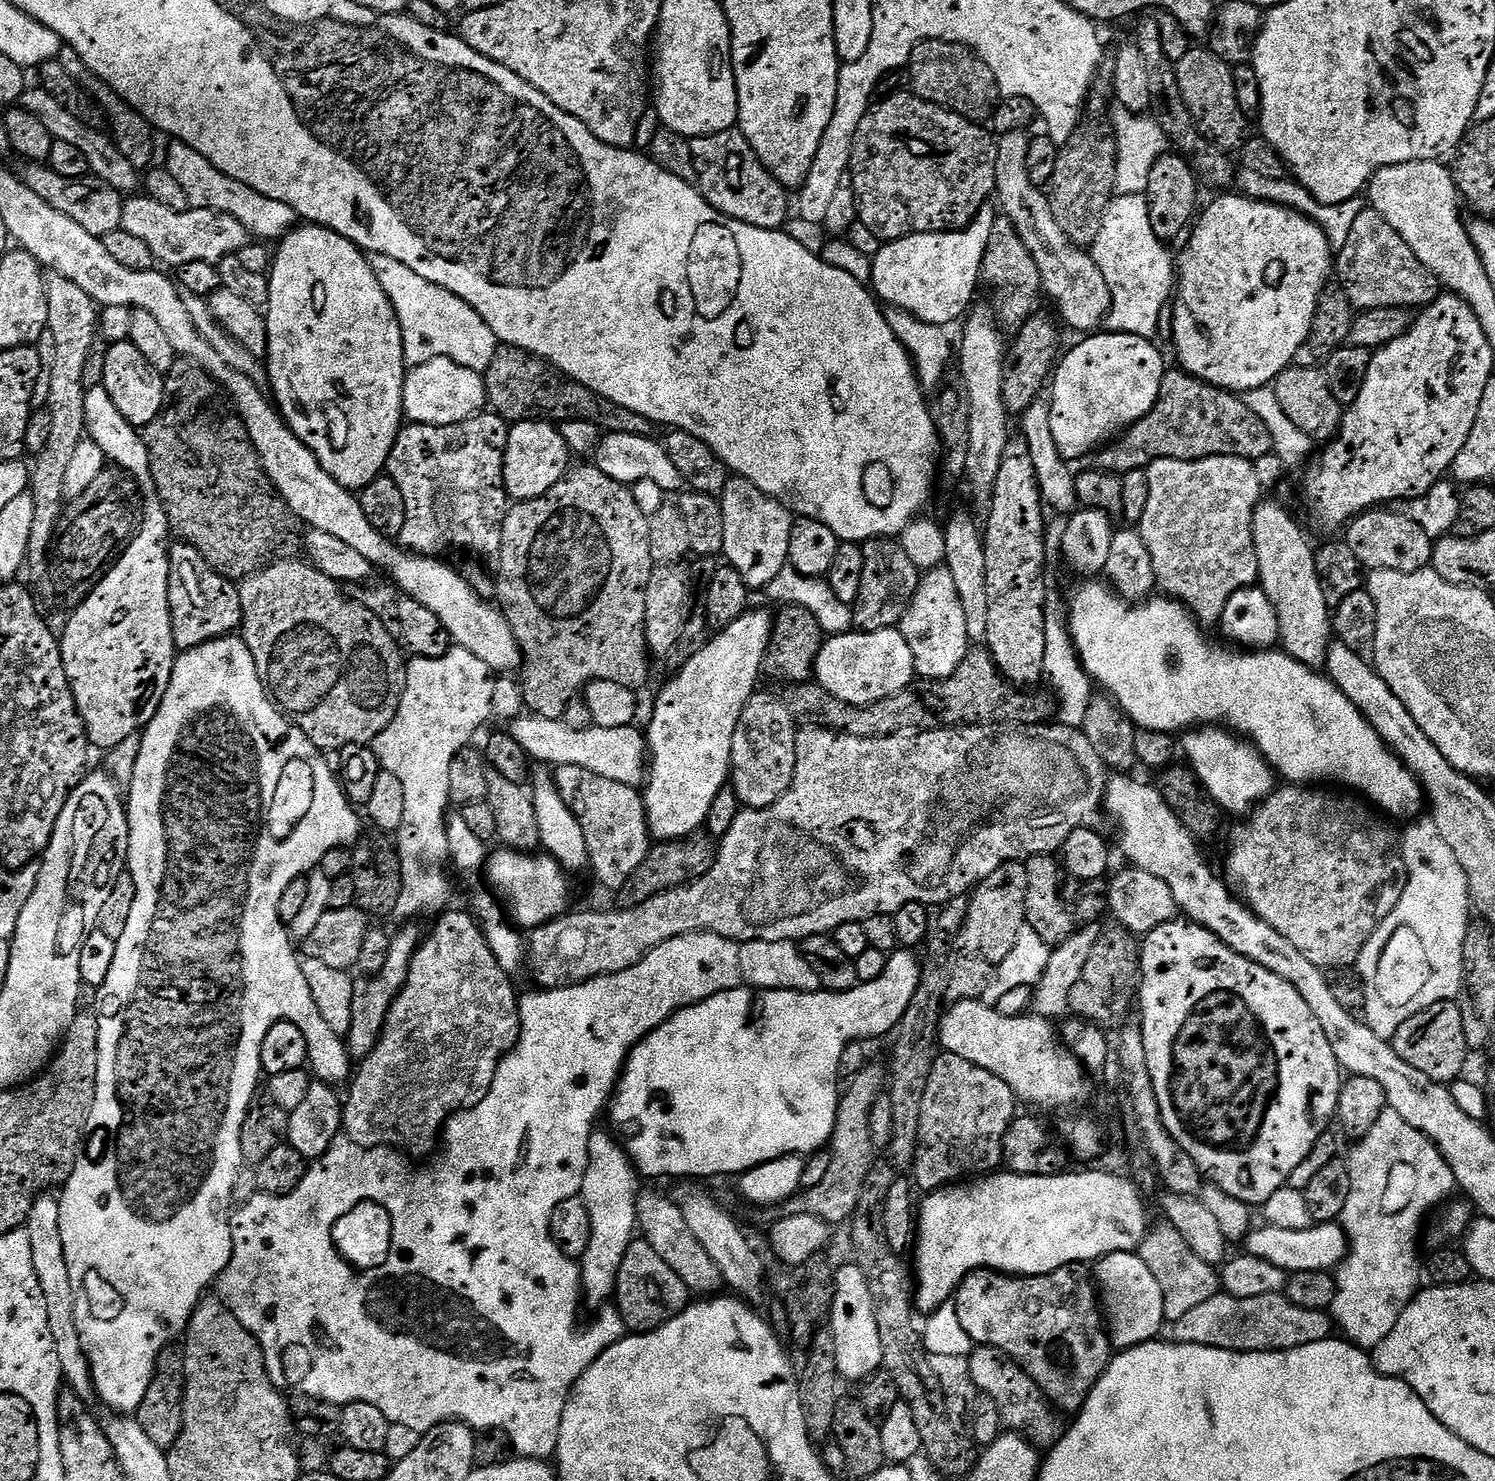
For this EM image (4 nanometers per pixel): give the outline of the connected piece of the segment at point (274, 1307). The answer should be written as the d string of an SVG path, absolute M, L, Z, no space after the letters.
M695 932L694 934L686 934L678 938L670 938L670 942L662 942L662 946L650 950L650 954L646 954L644 960L639 960L637 964L621 972L615 972L609 976L596 976L593 980L588 980L584 984L572 984L568 988L549 988L547 990L536 990L533 996L521 995L519 997L520 1041L513 1046L511 1052L507 1052L504 1055L504 1061L500 1063L498 1070L494 1074L494 1082L490 1086L490 1094L486 1094L486 1098L482 1098L482 1102L478 1102L478 1106L474 1106L465 1112L456 1112L448 1119L442 1133L442 1148L444 1144L444 1153L433 1164L424 1164L421 1168L415 1168L411 1164L413 1161L405 1153L395 1148L363 1148L354 1143L353 1140L340 1138L337 1139L335 1144L330 1146L330 1150L326 1155L321 1156L319 1160L315 1161L309 1167L306 1178L302 1178L302 1182L290 1194L286 1194L285 1196L265 1196L258 1194L254 1198L250 1198L250 1202L239 1205L232 1212L232 1257L226 1266L226 1270L220 1275L218 1295L223 1300L224 1305L234 1314L234 1318L238 1318L238 1322L242 1322L242 1326L246 1326L246 1330L250 1330L250 1334L254 1334L254 1338L262 1346L262 1354L266 1358L266 1370L270 1374L272 1381L276 1383L277 1388L281 1390L296 1388L292 1390L305 1396L322 1398L326 1402L334 1402L341 1406L353 1404L354 1402L370 1402L370 1406L378 1406L378 1410L382 1410L382 1414L386 1414L389 1424L410 1426L410 1430L418 1430L421 1434L430 1431L434 1426L444 1424L448 1420L459 1420L460 1423L468 1425L473 1430L501 1428L502 1430L506 1430L506 1434L510 1434L512 1447L517 1457L543 1461L555 1457L556 1447L558 1446L558 1430L562 1426L562 1410L566 1406L568 1396L572 1393L573 1386L578 1382L580 1375L596 1361L597 1354L613 1343L613 1340L621 1333L622 1325L620 1322L620 1311L615 1306L601 1307L595 1313L595 1316L597 1315L596 1321L588 1329L584 1329L580 1325L580 1316L576 1313L580 1308L580 1304L582 1308L580 1266L577 1261L571 1260L566 1254L562 1254L562 1250L558 1250L558 1246L554 1242L552 1231L550 1230L550 1218L554 1214L554 1206L558 1206L558 1202L566 1202L566 1198L580 1195L582 1178L586 1178L588 1147L590 1146L590 1138L594 1131L594 1125L592 1123L599 1118L600 1111L603 1108L605 1111L606 1105L611 1101L612 1094L616 1091L616 1082L620 1079L620 1073L624 1070L624 1063L627 1062L628 1055L632 1053L633 1046L640 1040L643 1040L644 1037L650 1035L658 1026L662 1026L662 1022L666 1022L678 1010L688 1008L691 1004L702 1002L719 992L741 987L741 984L740 944L735 940L722 938L713 932Z

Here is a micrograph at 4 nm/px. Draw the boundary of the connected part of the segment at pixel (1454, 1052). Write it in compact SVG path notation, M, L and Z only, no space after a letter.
M1443 1000L1402 1022L1390 1043L1392 1049L1414 1070L1422 1070L1426 1078L1448 1086L1465 1075L1464 1063L1468 1060L1470 1049L1466 1042L1466 1030L1462 1027L1462 1010L1456 1000Z

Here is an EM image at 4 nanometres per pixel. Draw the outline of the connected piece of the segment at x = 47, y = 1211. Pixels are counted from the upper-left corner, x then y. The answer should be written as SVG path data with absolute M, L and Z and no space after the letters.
M55 1195L39 1196L28 1215L26 1230L30 1234L30 1244L34 1250L34 1272L42 1286L42 1296L46 1298L46 1314L50 1317L50 1334L54 1334L54 1350L58 1350L58 1362L67 1387L81 1398L93 1395L92 1367L82 1348L82 1338L78 1334L74 1298L74 1286L70 1282L70 1266L66 1266L66 1250L62 1246L62 1226L60 1225L60 1202Z

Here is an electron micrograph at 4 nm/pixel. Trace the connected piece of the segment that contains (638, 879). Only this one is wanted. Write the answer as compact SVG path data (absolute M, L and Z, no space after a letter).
M697 834L675 842L657 843L648 849L648 857L642 862L642 866L638 866L638 870L634 870L634 874L630 874L630 878L626 878L626 882L615 893L617 905L620 908L633 908L654 898L654 894L694 883L714 866L717 851L717 841L707 834Z

